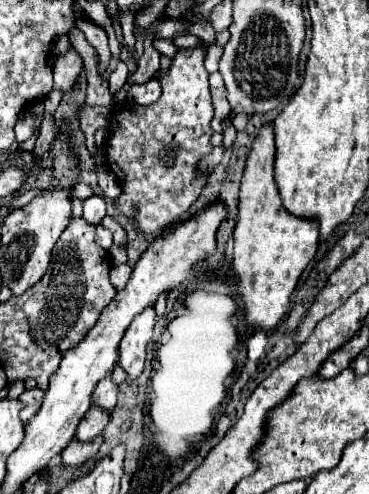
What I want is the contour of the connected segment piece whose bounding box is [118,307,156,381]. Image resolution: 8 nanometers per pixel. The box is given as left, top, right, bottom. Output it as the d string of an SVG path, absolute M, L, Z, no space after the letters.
M150 307L132 321L132 325L128 327L128 331L120 341L118 365L126 371L126 381L134 381L144 369L146 345L152 337L154 323L156 323L156 313Z

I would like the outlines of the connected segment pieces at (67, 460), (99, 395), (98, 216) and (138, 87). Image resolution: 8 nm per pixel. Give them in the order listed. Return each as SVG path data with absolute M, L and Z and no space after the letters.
M98 435L88 443L70 441L70 445L62 451L62 463L66 467L82 467L86 461L90 461L98 453L100 445L102 445L102 435Z
M106 377L96 385L92 395L92 405L100 405L100 409L112 415L112 409L116 405L116 393L118 393L118 387L112 383L110 377Z
M88 197L88 199L82 199L82 207L84 207L84 219L90 223L90 225L102 225L102 219L106 217L106 201L104 197Z
M156 79L145 84L133 84L128 93L129 99L139 105L154 103L160 97L160 83Z

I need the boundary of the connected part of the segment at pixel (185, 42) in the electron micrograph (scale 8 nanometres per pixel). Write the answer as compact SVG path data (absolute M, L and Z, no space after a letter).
M180 35L180 37L176 37L174 39L174 45L176 47L188 47L188 49L192 49L192 47L202 47L202 45L206 45L204 41L200 41L196 35Z

